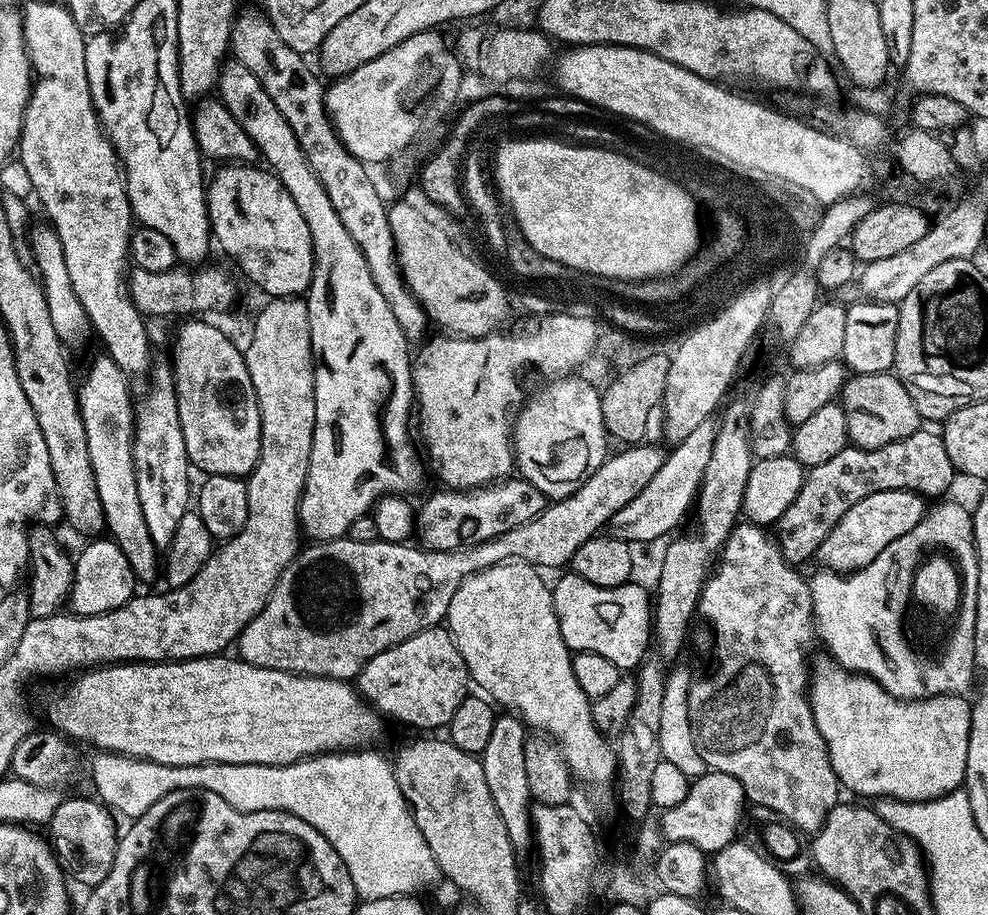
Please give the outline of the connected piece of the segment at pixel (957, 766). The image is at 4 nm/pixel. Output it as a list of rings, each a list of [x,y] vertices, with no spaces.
[[[831,658],[811,661],[806,693],[813,721],[841,789],[848,791],[849,788],[856,796],[923,802],[947,797],[961,787],[966,768],[968,724],[972,720],[971,707],[966,705],[966,700],[964,704],[963,695],[902,700],[889,695],[875,679],[863,674],[850,674],[849,669],[840,667]]]

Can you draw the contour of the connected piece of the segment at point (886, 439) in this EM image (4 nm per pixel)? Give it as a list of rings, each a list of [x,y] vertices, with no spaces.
[[[891,371],[870,374],[869,376],[853,375],[845,379],[843,388],[838,393],[839,403],[843,410],[850,410],[850,423],[847,439],[858,448],[877,448],[890,442],[898,442],[898,438],[910,438],[910,434],[921,431],[920,412],[916,409],[917,397]]]

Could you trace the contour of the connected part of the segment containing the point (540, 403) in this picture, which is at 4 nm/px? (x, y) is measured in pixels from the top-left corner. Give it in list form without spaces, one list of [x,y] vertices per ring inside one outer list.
[[[579,376],[557,377],[540,394],[532,397],[517,413],[513,425],[512,451],[514,464],[519,475],[532,483],[549,501],[555,502],[566,498],[572,492],[577,492],[580,483],[596,469],[598,457],[609,455],[610,438],[605,430],[605,419],[602,418],[601,398],[599,387]]]

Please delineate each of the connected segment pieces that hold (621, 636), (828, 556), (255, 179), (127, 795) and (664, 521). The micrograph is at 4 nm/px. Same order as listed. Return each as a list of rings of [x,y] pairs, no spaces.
[[[567,574],[552,588],[552,601],[558,618],[558,626],[562,630],[562,638],[566,646],[573,652],[593,652],[602,654],[602,658],[610,658],[614,666],[622,670],[635,669],[645,659],[644,650],[650,646],[650,631],[653,629],[653,613],[650,605],[650,592],[637,582],[619,584],[613,588],[594,586],[586,582],[586,578],[575,574]]]
[[[882,490],[878,494],[870,494],[850,510],[839,513],[835,517],[836,525],[829,527],[824,533],[824,541],[815,553],[815,559],[821,560],[825,569],[841,574],[856,572],[865,568],[873,558],[879,554],[881,549],[892,544],[898,538],[902,538],[921,518],[926,511],[925,497],[917,491],[904,490]]]
[[[234,164],[219,170],[221,172],[213,180],[211,177],[206,188],[208,223],[212,226],[215,243],[221,244],[225,254],[233,256],[237,266],[262,291],[269,292],[269,297],[296,298],[307,293],[312,281],[312,239],[306,218],[302,218],[298,206],[294,206],[294,198],[290,198],[280,179],[263,167]]]
[[[105,752],[97,753],[96,756],[92,762],[92,782],[97,792],[95,795],[102,804],[119,815],[124,814],[128,820],[141,817],[154,802],[168,793],[199,790],[204,784],[204,770],[201,765],[174,767]]]
[[[676,446],[671,451],[665,455],[658,474],[654,474],[654,478],[646,482],[646,490],[642,490],[642,494],[638,494],[634,502],[626,502],[626,506],[622,506],[618,514],[614,514],[610,521],[610,532],[615,539],[631,542],[633,545],[644,544],[647,540],[656,540],[659,536],[666,535],[667,532],[675,533],[675,528],[683,522],[684,515],[687,512],[689,515],[711,450],[710,447],[692,449]]]

